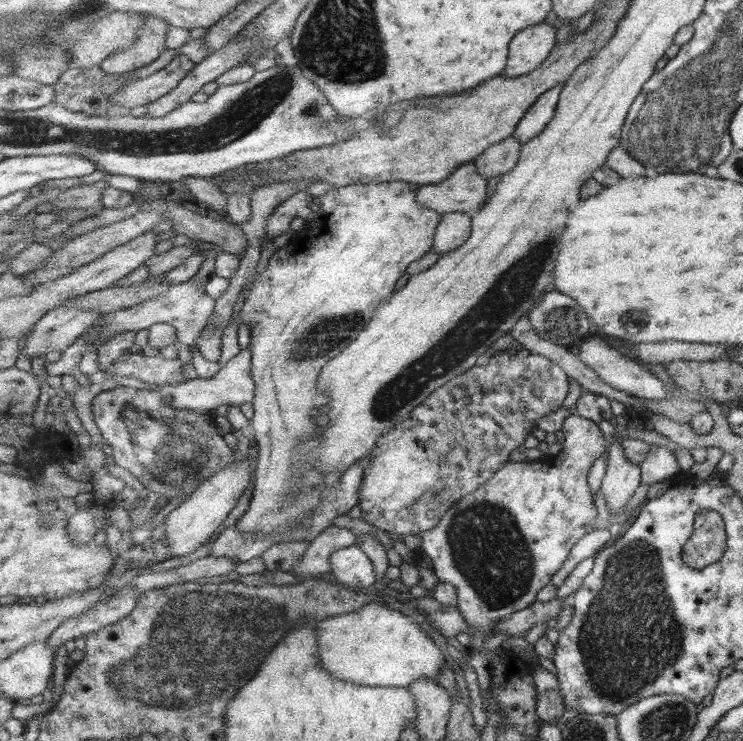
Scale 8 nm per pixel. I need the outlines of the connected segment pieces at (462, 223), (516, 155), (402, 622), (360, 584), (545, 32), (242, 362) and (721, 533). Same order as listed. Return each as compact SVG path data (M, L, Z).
M456 212L443 215L443 220L436 233L434 248L436 252L447 255L460 248L471 239L473 225L473 217L469 214Z
M516 136L492 145L476 160L480 168L480 175L486 179L499 178L501 180L504 175L511 173L519 165L522 149L522 141Z
M372 603L356 612L341 614L318 622L320 630L320 658L324 658L324 666L336 678L344 678L348 682L360 682L360 686L388 686L408 687L415 684L422 677L434 679L440 676L442 667L450 667L448 660L434 642L412 617L406 616L399 610L390 610L390 607Z
M358 544L332 554L332 572L339 581L354 588L372 589L378 582L374 561Z
M548 22L522 30L511 45L511 57L503 72L516 78L538 70L557 48L559 29Z
M249 348L243 350L240 354L232 358L226 366L216 375L215 378L198 378L180 383L152 384L143 382L138 378L118 377L107 371L107 380L113 380L127 388L136 388L137 390L159 391L163 395L170 407L181 410L198 411L200 413L213 413L216 408L222 405L241 406L246 403L252 403L256 399L257 384L253 374L253 352Z
M700 509L694 516L692 527L681 557L686 565L700 570L722 558L727 548L725 523L715 511Z

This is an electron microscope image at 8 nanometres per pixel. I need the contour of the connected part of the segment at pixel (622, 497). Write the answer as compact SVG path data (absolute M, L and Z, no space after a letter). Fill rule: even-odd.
M619 442L611 444L609 454L609 465L603 479L602 490L611 514L620 519L624 513L624 506L630 502L636 488L641 484L641 470L638 463L631 464L625 460Z

